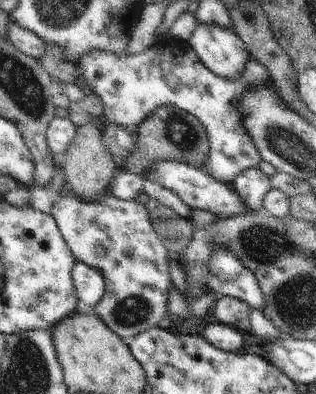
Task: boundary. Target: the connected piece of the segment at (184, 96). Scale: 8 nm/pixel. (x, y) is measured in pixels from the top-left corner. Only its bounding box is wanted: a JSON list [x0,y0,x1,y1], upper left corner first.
[77,43,273,185]

